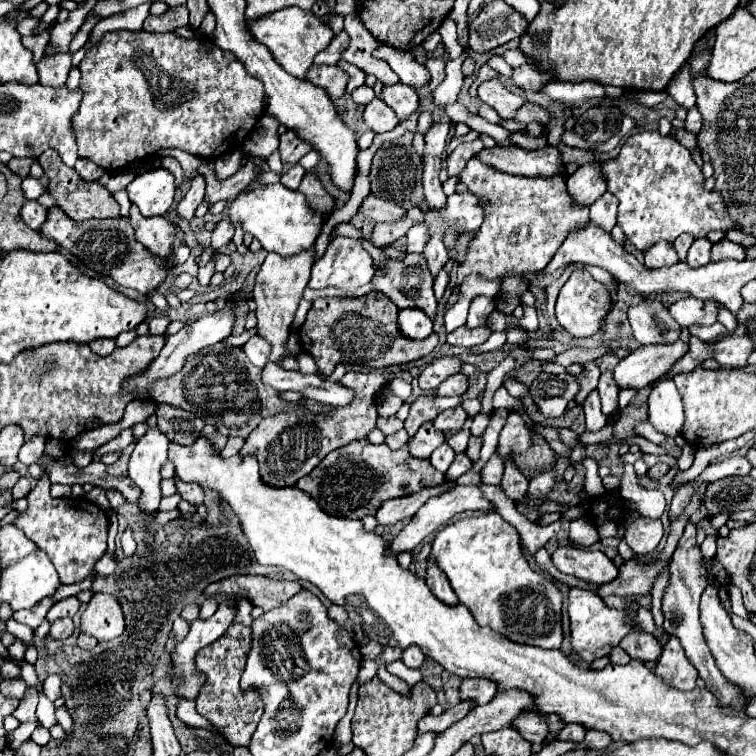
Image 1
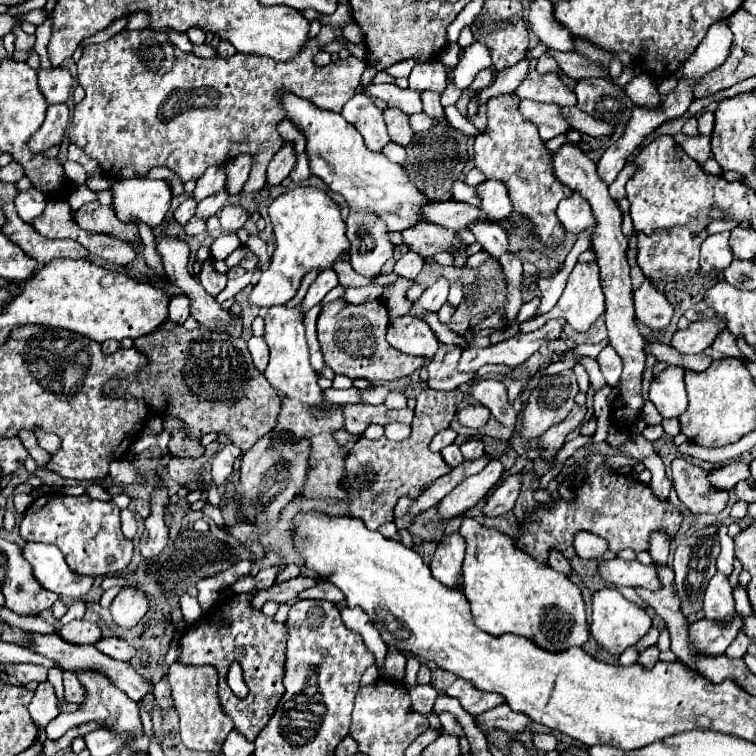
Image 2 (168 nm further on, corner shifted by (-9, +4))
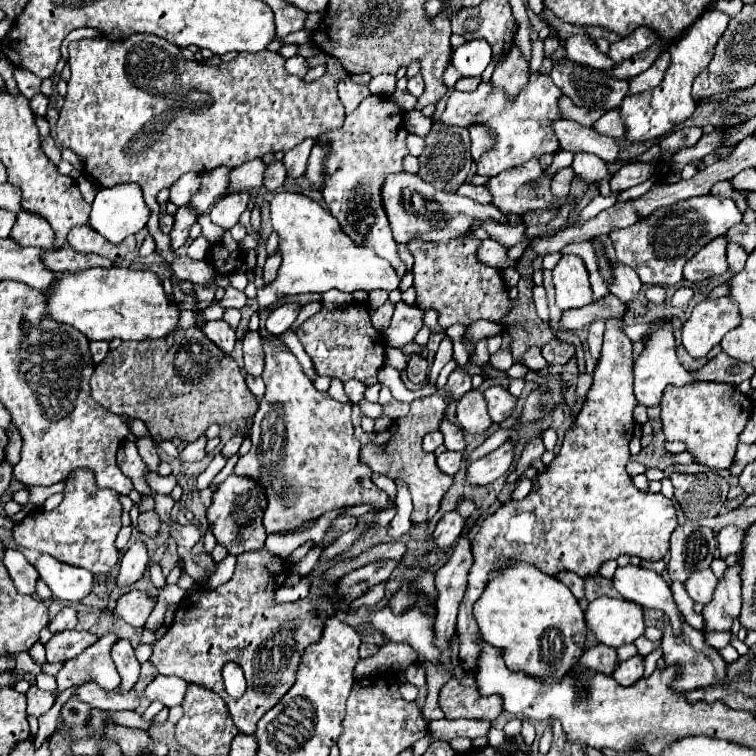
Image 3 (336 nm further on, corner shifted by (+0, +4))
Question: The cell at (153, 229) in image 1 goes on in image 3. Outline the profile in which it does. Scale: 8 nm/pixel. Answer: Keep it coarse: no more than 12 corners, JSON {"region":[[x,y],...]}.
{"region":[[224,320],[204,322],[204,332],[220,350],[232,352],[236,332]]}

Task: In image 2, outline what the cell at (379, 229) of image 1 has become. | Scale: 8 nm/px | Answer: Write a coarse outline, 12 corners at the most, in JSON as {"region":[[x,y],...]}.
{"region":[[437,224],[403,232],[409,250],[423,258],[453,248],[453,264],[465,268],[469,254],[459,234]]}

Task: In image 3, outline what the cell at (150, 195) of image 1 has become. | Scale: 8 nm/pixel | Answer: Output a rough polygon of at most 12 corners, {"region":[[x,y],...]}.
{"region":[[140,186],[100,188],[88,224],[112,244],[146,226]]}

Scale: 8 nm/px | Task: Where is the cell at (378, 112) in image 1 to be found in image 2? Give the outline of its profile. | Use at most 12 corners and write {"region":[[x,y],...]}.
{"region":[[427,114],[411,116],[415,132],[429,130],[435,122]]}

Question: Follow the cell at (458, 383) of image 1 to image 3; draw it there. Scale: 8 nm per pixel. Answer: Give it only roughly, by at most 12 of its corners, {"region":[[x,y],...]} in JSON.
{"region":[[488,386],[482,394],[490,418],[504,422],[516,398],[502,386]]}

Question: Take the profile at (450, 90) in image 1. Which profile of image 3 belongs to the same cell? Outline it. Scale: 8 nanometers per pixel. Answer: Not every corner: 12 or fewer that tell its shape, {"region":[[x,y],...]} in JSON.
{"region":[[486,40],[452,50],[462,76],[480,76],[492,60]]}

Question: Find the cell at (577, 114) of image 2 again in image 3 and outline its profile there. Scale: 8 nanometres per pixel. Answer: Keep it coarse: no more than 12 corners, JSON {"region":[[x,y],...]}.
{"region":[[606,112],[596,126],[596,132],[612,138],[624,136],[620,112]]}

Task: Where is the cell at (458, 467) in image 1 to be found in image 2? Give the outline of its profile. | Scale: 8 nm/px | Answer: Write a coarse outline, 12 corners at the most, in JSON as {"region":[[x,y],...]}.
{"region":[[467,440],[461,448],[465,460],[485,452],[483,440]]}

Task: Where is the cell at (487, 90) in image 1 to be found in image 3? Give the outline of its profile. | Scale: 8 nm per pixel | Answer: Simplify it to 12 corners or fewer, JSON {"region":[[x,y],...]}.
{"region":[[552,120],[560,150],[614,162],[618,144],[572,120]]}

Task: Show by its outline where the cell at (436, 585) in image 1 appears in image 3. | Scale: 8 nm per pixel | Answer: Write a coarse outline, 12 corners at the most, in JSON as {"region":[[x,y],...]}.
{"region":[[456,510],[440,518],[432,534],[438,550],[448,550],[466,518]]}

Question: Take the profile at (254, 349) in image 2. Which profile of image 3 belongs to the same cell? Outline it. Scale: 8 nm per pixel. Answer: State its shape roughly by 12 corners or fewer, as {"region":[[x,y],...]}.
{"region":[[246,374],[246,384],[260,400],[264,394],[264,380]]}

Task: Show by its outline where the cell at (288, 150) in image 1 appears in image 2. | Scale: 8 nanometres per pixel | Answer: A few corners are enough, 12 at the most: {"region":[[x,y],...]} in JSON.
{"region":[[293,144],[281,148],[267,166],[267,184],[277,186],[289,176]]}

